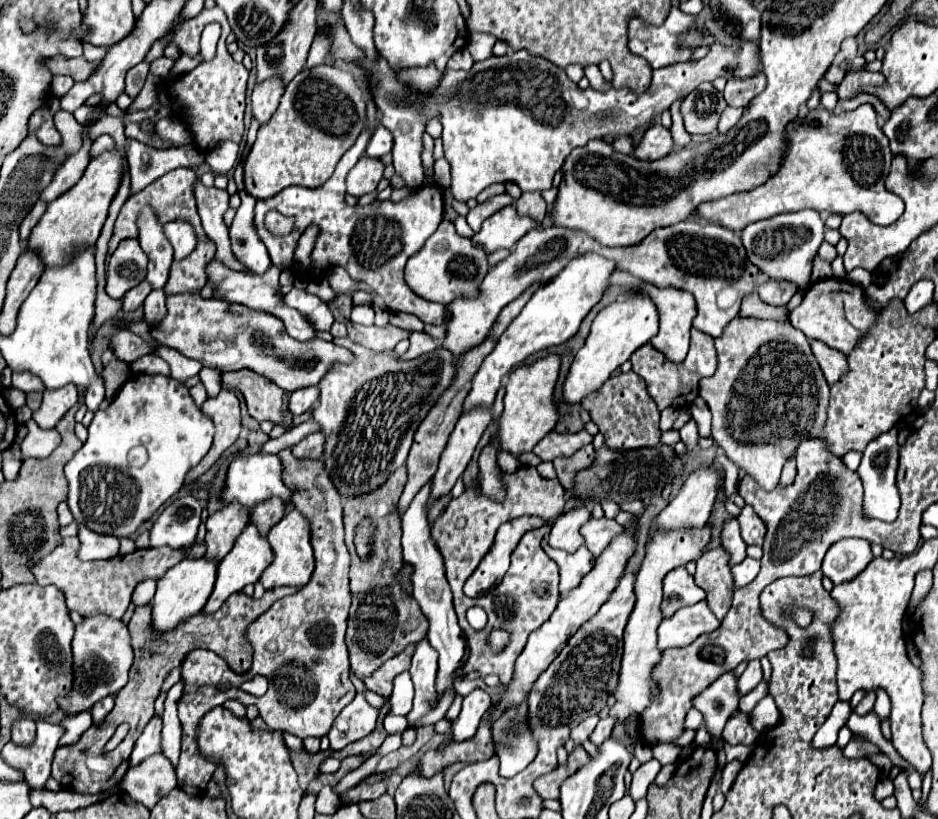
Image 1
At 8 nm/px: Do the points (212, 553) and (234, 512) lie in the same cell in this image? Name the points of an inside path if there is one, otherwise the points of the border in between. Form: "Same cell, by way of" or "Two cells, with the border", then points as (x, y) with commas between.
Same cell, by way of (215, 531)

